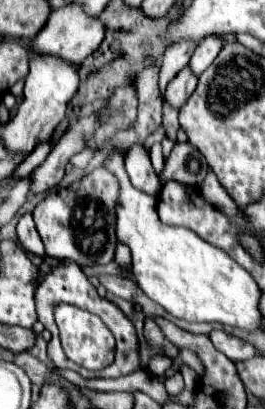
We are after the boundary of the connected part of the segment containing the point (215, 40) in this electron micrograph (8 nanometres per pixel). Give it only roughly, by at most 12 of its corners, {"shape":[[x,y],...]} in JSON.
{"shape":[[207,35],[193,57],[191,69],[201,75],[223,47],[219,35]]}

